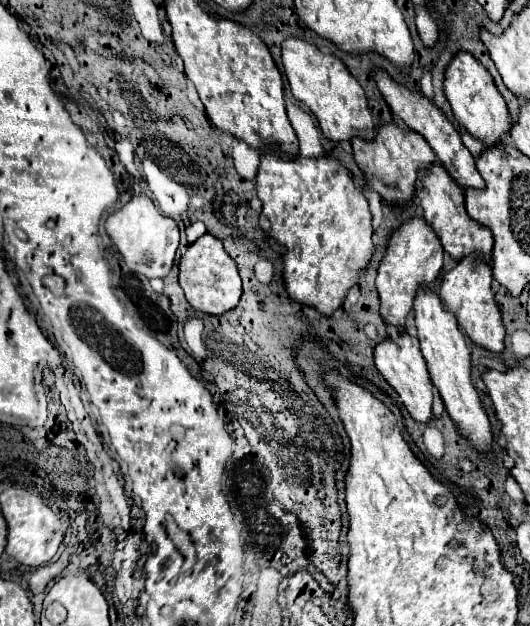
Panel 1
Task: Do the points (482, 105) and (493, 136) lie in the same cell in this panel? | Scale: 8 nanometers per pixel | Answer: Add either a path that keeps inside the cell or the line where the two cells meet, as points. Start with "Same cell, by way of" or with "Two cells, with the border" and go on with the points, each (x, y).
Same cell, by way of (487, 121)

